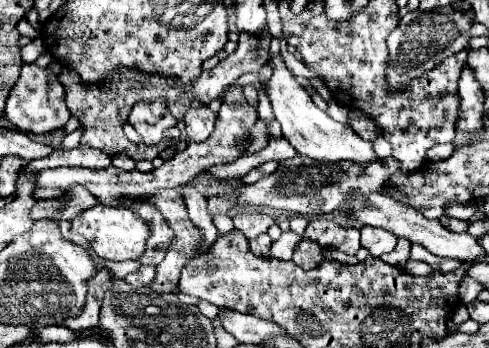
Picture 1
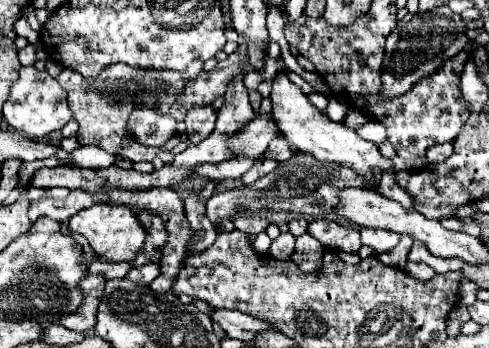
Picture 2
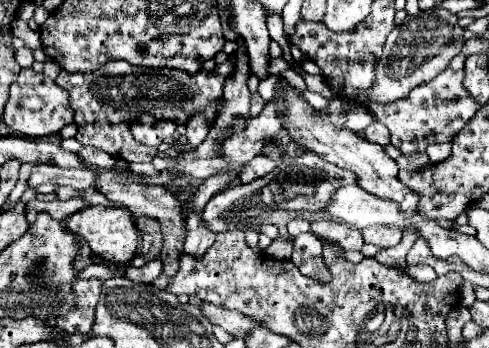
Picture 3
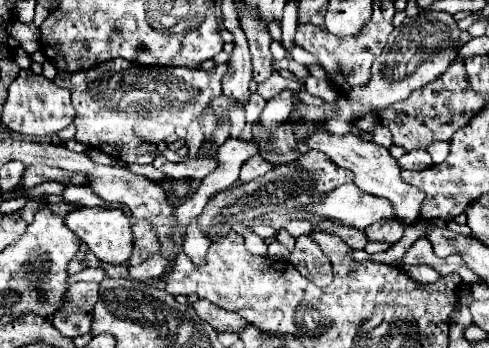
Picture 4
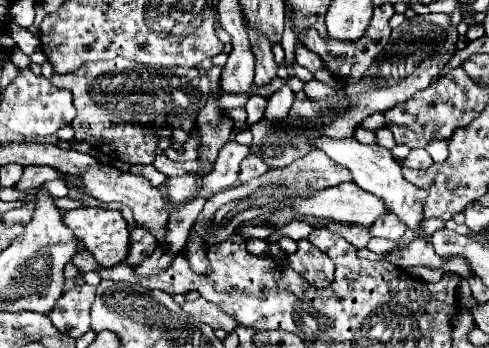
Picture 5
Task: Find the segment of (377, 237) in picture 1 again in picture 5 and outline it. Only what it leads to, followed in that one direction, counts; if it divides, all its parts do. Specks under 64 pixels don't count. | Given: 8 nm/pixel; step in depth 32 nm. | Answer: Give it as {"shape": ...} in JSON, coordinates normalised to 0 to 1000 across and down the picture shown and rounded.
{"shape":[[[789,609],[781,615],[769,644],[761,644],[761,678],[781,678],[781,684],[798,684],[798,690],[814,690],[822,684],[826,672],[826,638],[802,615],[802,609]]]}

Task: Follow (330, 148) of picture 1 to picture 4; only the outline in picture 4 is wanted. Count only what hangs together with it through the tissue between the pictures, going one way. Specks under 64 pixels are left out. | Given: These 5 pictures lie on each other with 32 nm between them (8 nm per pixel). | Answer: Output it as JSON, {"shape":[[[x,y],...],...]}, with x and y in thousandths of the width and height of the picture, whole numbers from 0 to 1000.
{"shape":[[[605,316],[597,322],[593,333],[593,356],[601,362],[601,374],[642,374],[634,385],[634,397],[626,402],[626,420],[638,425],[638,431],[654,431],[663,437],[683,471],[691,471],[695,483],[708,483],[716,494],[724,494],[724,523],[732,540],[740,540],[744,552],[753,557],[765,557],[765,563],[777,563],[777,569],[789,569],[810,621],[818,632],[826,632],[834,649],[847,649],[855,632],[859,632],[859,592],[867,580],[867,552],[847,540],[843,529],[830,529],[818,506],[818,477],[814,466],[798,448],[798,437],[785,425],[785,420],[773,420],[765,408],[744,408],[736,402],[728,385],[708,385],[708,391],[675,391],[667,379],[663,362],[646,356],[646,351],[634,351],[634,345],[622,345]]]}

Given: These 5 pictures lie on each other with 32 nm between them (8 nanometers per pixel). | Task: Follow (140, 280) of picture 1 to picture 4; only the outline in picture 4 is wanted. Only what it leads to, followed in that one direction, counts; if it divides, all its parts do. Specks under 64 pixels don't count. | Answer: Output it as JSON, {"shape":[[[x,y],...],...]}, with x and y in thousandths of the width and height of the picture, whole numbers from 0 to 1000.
{"shape":[[[315,730],[311,741],[294,747],[294,759],[286,764],[266,764],[266,793],[278,799],[278,805],[294,805],[294,799],[323,799],[327,787],[335,787],[339,764],[344,764],[344,741],[327,736],[327,730]]]}

